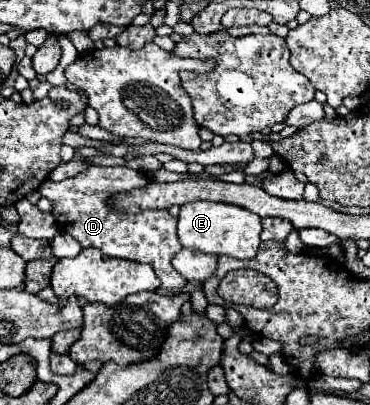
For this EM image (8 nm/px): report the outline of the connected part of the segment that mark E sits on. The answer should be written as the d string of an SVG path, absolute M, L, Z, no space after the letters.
M191 202L191 204L183 204L179 212L177 236L181 246L189 250L251 260L255 258L257 248L261 244L259 234L261 234L261 218L255 212L249 212L241 206L217 204L217 202Z

